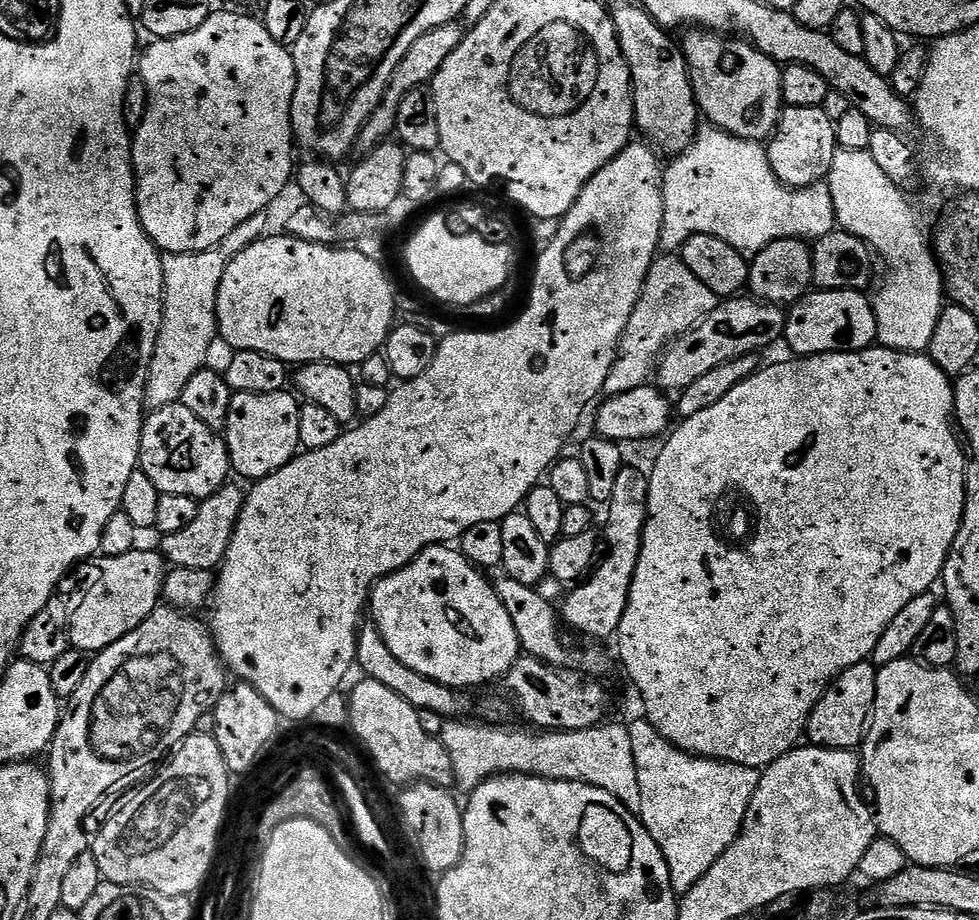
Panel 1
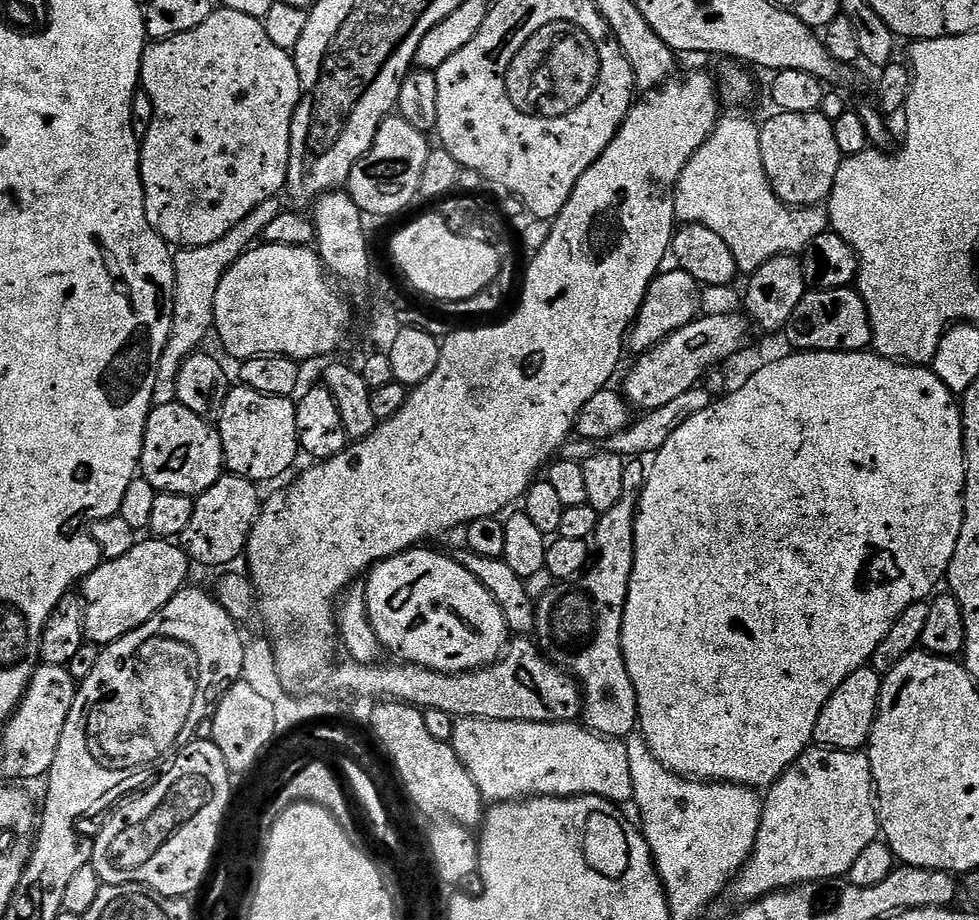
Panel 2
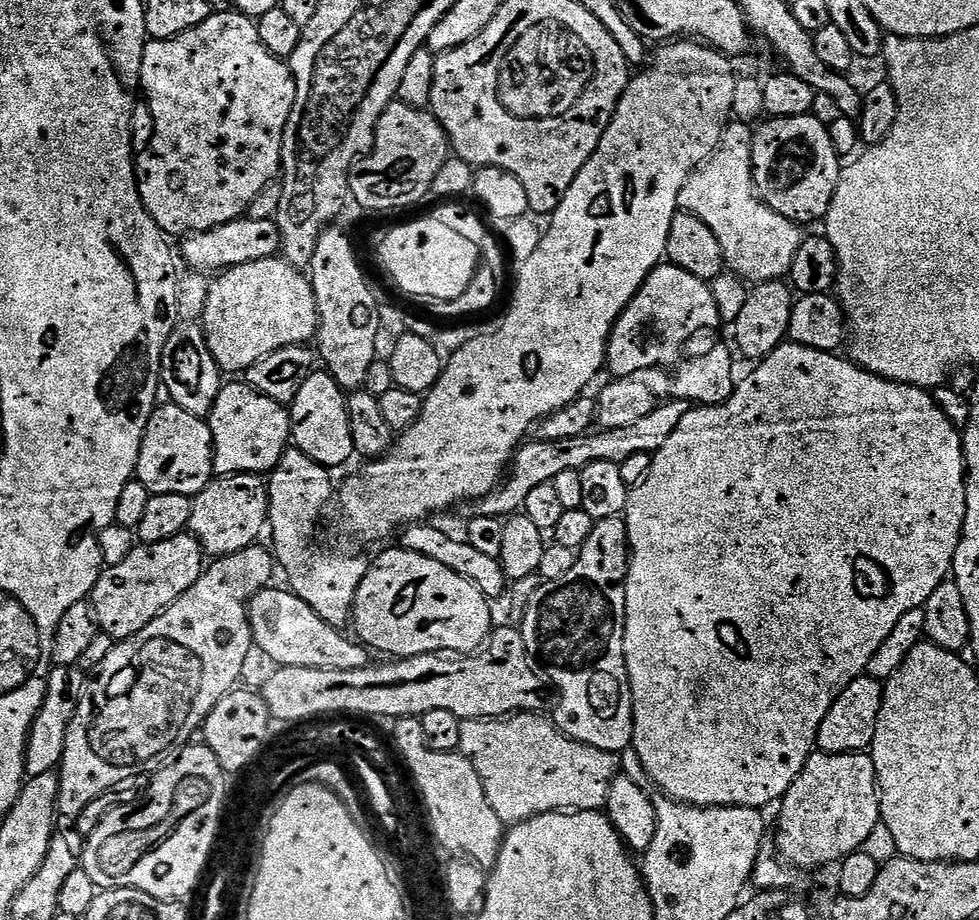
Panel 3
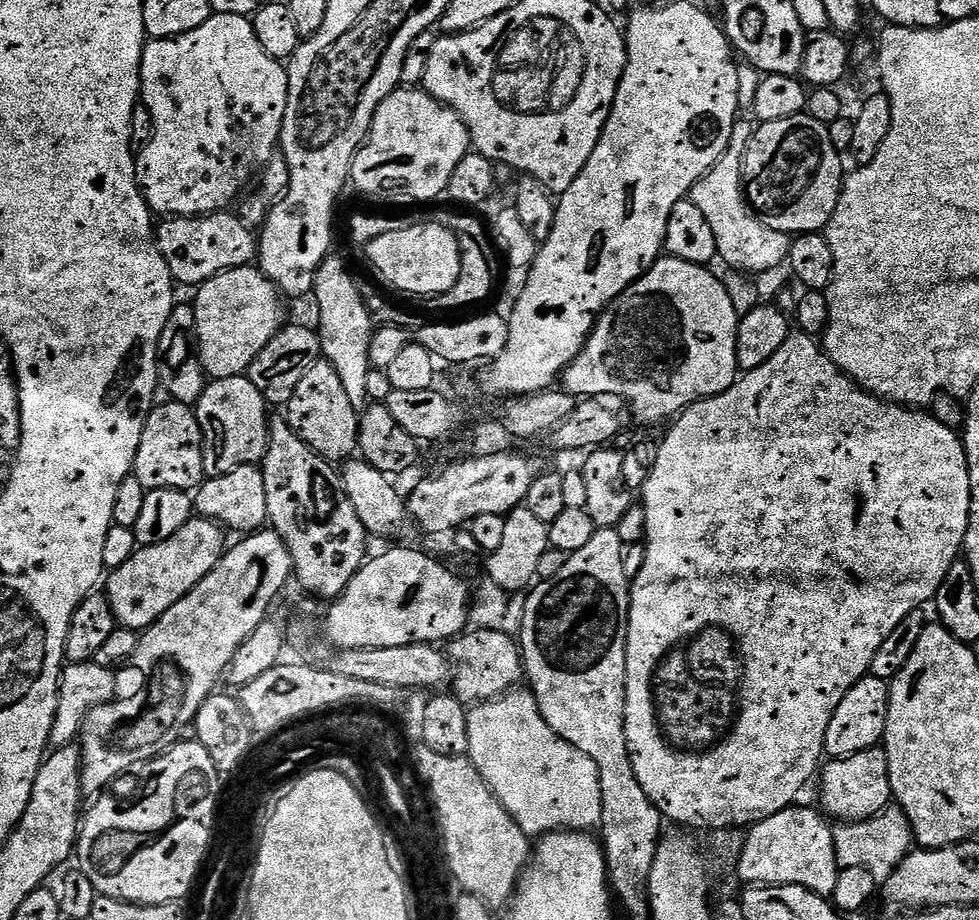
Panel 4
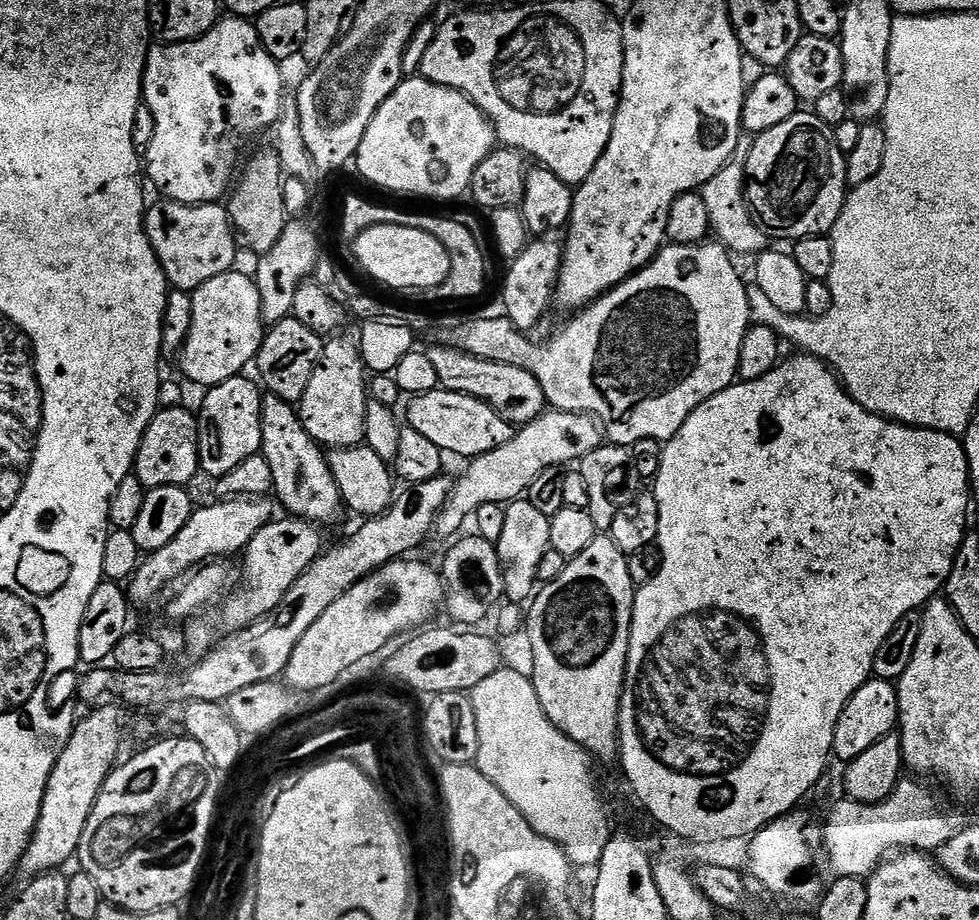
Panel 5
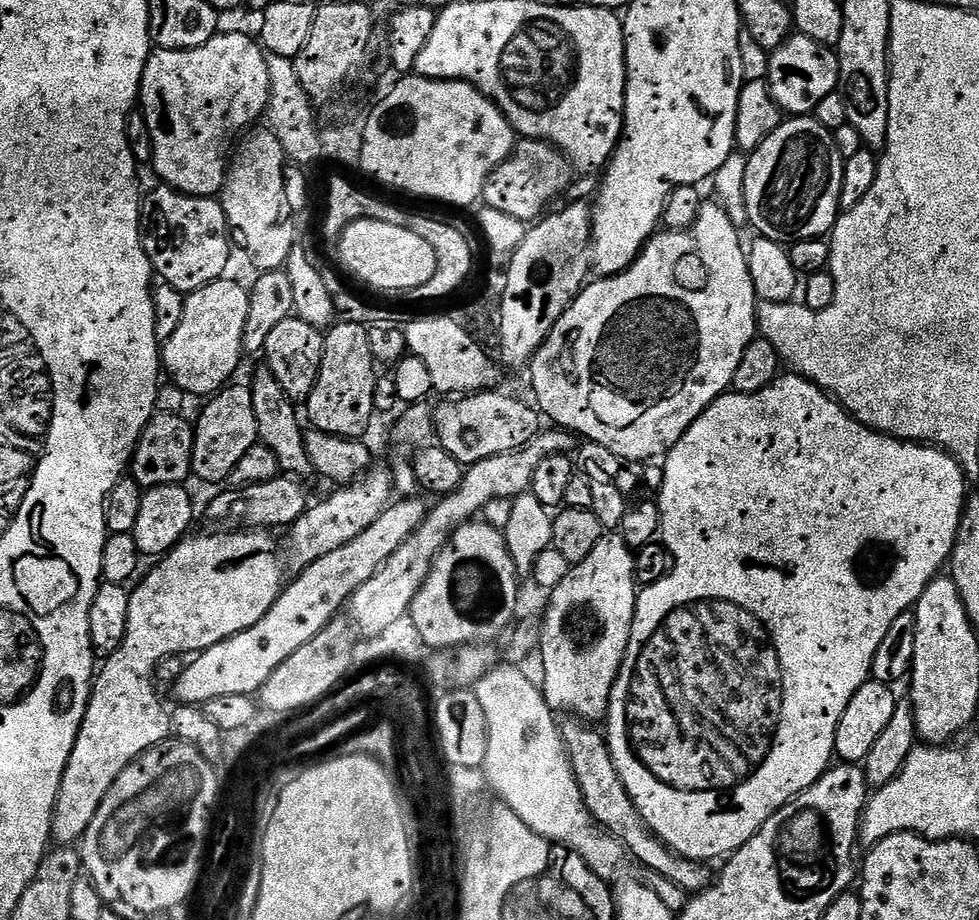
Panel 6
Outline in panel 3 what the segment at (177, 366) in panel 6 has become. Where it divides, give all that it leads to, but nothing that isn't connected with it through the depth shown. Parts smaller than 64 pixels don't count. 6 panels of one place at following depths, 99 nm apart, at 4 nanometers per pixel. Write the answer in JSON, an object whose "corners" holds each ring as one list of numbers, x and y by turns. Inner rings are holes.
{"corners":[[279,255,227,269,209,283,202,317,204,337,221,373,247,373,254,362,286,346,317,339,319,312,311,279]]}

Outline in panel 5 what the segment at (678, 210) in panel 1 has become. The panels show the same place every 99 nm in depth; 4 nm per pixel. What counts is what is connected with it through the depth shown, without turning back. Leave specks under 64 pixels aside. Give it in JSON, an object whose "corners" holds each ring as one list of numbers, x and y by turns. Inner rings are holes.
{"corners":[[741,131,738,146,734,146,734,154,728,159,726,166,722,166,722,170,718,170,718,174,714,174,714,178,710,178,710,182,706,182,702,189,706,210,710,214,712,232,720,239,717,241,727,248,729,253,741,252,742,255,750,258,765,251,770,244,770,237,753,220,752,211,748,209,748,201,744,195,746,183,744,167,750,158,750,150,755,141,756,136,753,133]]}

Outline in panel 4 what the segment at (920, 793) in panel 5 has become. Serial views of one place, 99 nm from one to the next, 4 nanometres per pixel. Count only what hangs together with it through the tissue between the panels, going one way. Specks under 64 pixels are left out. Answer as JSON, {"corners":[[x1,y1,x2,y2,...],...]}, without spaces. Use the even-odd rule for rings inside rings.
{"corners":[[889,806,868,820,840,822,834,828,834,850,840,868,861,868,874,874,877,885,882,886,908,853,913,851,914,837,906,814,900,808]]}

